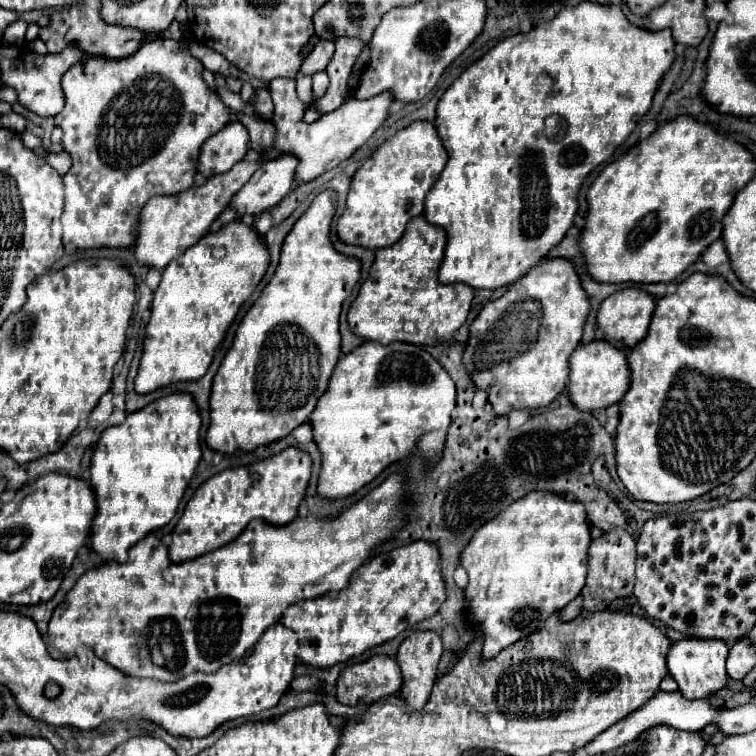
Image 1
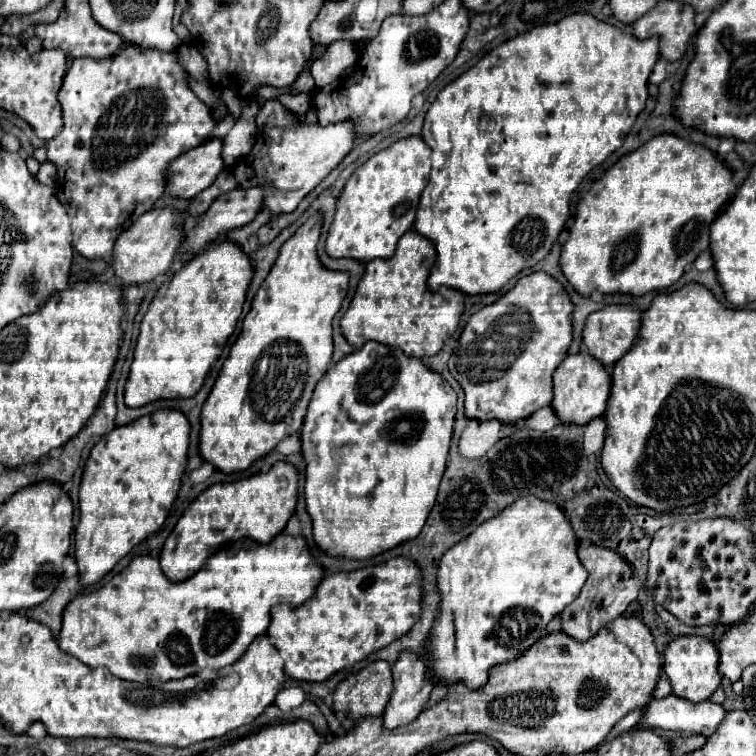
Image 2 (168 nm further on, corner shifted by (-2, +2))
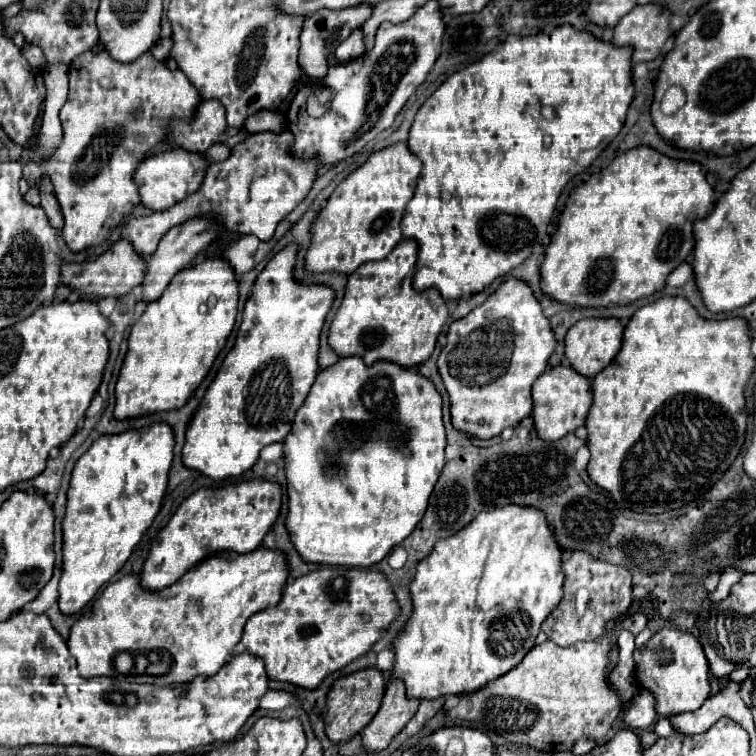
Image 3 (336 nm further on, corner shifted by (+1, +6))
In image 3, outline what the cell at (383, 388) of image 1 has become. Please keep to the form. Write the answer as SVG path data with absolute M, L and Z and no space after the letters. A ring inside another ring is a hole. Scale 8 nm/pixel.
M358 355L340 357L332 367L322 369L306 401L296 411L292 433L284 439L288 479L286 527L302 559L346 567L370 567L382 561L422 519L444 467L444 447L442 395L428 377L392 361L366 365ZM350 433L362 437L362 445L354 447Z

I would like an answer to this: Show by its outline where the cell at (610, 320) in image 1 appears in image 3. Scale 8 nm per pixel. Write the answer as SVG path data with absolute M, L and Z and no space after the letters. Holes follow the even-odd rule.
M588 317L588 319L580 319L576 325L570 327L568 335L566 335L566 353L564 357L568 359L568 363L582 375L586 377L594 377L598 375L620 351L622 345L622 333L624 333L624 325L620 319L616 317Z

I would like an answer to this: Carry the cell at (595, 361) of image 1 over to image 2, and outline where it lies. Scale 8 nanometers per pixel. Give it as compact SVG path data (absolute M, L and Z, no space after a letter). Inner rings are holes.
M587 353L567 355L553 373L551 409L561 423L587 425L591 419L601 417L605 413L605 405L607 405L607 399L609 399L609 389L611 389L609 373L603 365L599 365L599 361L595 361Z

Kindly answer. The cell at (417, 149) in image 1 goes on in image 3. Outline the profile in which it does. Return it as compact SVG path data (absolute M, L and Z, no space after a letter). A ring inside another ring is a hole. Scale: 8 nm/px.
M406 143L372 153L362 167L334 189L326 207L320 211L312 229L312 243L306 251L306 269L312 273L352 273L362 263L384 259L402 239L400 221L414 195L420 171L422 163Z

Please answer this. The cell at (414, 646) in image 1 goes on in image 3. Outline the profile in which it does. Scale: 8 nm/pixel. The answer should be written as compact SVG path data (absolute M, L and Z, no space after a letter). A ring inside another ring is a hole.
M392 679L386 685L382 707L376 717L362 731L362 741L368 751L382 751L392 737L414 717L418 711L418 699L410 699L402 679Z

